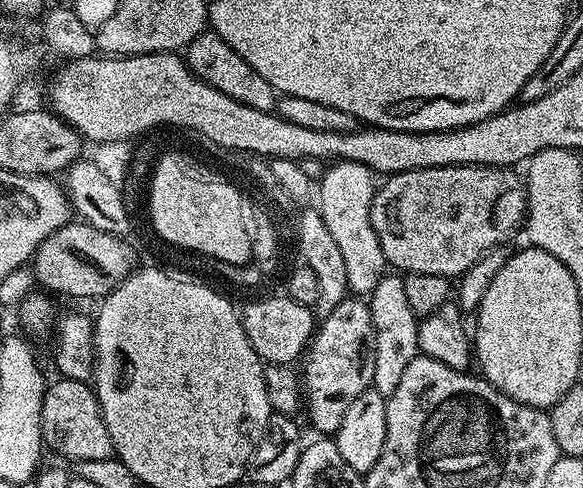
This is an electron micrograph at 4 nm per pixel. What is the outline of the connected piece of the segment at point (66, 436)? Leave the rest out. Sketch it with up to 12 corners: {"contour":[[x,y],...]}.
{"contour":[[59,378],[41,404],[42,445],[68,463],[115,453],[94,389]]}

